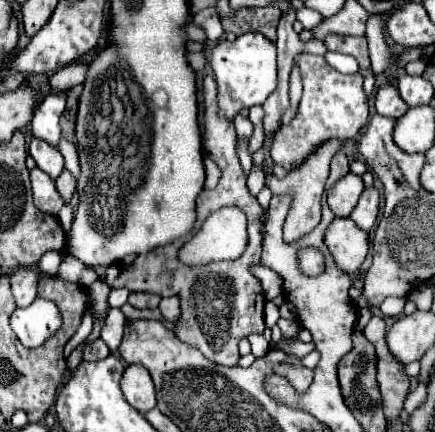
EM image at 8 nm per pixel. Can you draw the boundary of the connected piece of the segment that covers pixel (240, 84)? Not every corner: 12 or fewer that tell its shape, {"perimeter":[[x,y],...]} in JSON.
{"perimeter":[[262,33],[212,51],[222,115],[278,87],[276,43]]}

